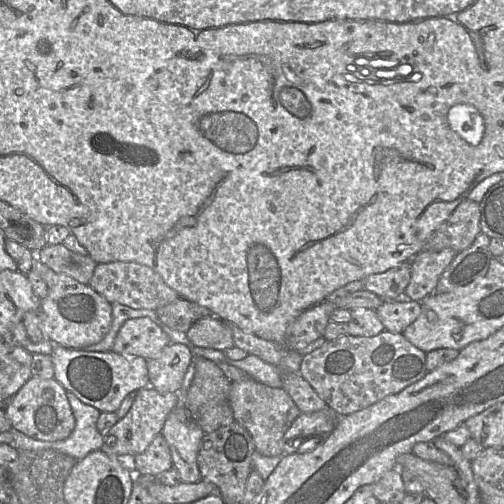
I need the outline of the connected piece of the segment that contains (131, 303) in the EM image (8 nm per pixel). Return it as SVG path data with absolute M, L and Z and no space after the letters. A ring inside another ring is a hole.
M137 262L97 263L89 285L110 303L120 303L134 309L156 310L179 297L178 293L169 287L157 272Z

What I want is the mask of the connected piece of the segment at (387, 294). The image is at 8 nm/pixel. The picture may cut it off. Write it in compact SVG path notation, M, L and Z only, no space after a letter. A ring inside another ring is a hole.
M404 262L385 272L371 274L364 281L364 289L378 295L383 301L394 301L404 297L411 279L412 265Z

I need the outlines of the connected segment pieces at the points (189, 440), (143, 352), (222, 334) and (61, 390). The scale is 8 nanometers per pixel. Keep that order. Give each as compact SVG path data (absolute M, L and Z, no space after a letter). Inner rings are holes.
M180 405L166 418L161 435L169 447L173 467L183 483L195 483L201 480L197 455L204 434L187 410L184 411Z
M149 317L131 318L122 324L112 351L149 360L156 358L169 343L167 334Z
M213 315L198 319L186 335L192 344L202 348L224 351L234 346L230 325Z
M32 376L5 404L5 412L13 429L41 441L66 439L74 430L75 418L65 388L54 378Z

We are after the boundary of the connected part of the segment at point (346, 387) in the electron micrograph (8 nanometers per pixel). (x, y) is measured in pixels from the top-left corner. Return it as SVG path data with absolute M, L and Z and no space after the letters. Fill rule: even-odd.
M384 329L373 337L347 334L335 340L325 341L303 354L299 373L333 412L343 417L362 410L388 395L399 393L407 386L421 380L428 371L424 351L410 343L402 333L391 333Z

